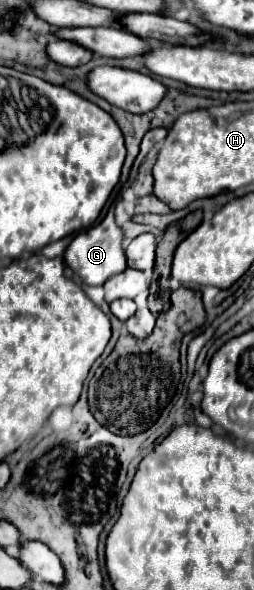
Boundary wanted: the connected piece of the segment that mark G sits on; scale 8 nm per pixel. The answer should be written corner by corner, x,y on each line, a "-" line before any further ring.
108,211
108,215
98,225
78,233
68,245
64,259
88,285
104,285
112,275
122,273
128,265
126,265
126,255
122,249
122,229
114,223
114,213

